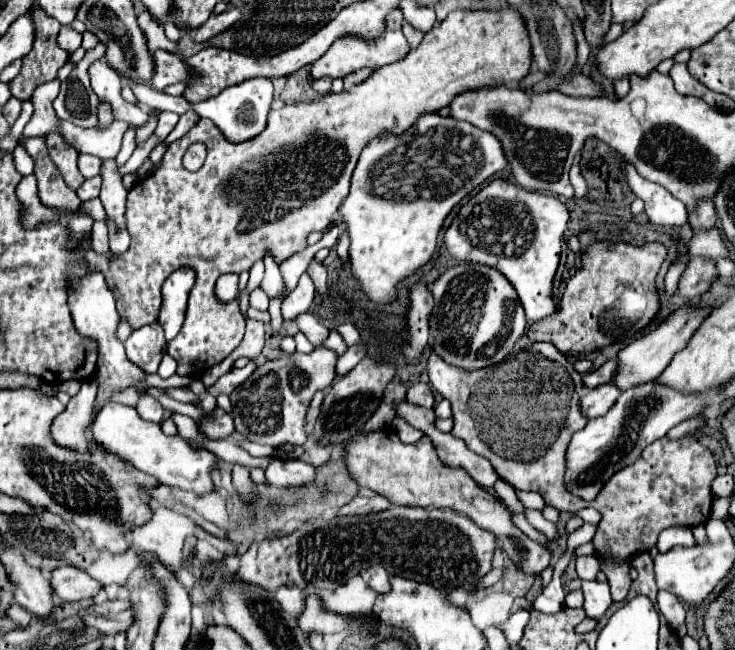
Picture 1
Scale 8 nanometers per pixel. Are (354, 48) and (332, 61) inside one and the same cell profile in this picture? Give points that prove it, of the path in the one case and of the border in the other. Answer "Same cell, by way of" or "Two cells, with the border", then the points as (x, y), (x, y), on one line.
Same cell, by way of (343, 53)

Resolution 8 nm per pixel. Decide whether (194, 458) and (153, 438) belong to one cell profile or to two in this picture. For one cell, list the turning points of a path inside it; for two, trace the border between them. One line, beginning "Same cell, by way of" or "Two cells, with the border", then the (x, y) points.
Same cell, by way of (172, 458)

